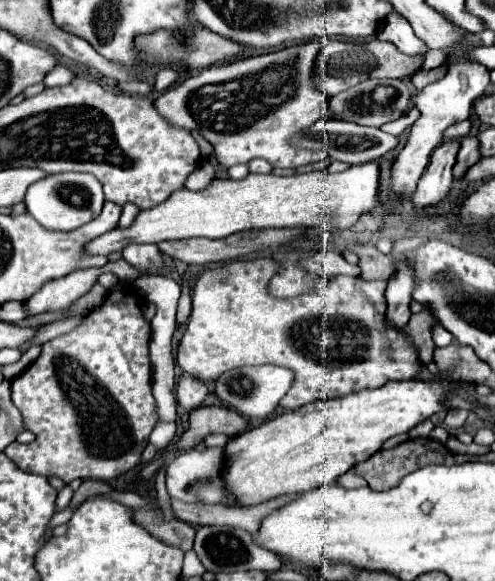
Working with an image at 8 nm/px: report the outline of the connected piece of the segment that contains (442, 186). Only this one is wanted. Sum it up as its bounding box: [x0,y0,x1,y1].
[412,140,458,208]

